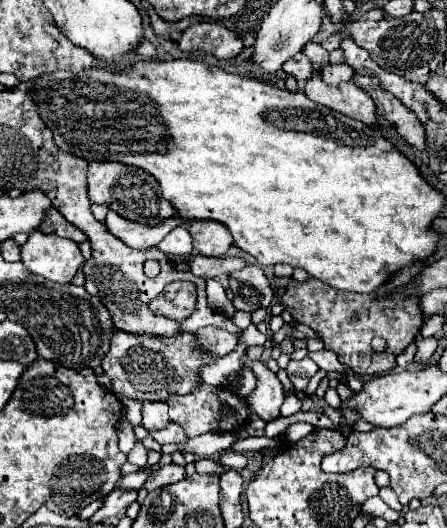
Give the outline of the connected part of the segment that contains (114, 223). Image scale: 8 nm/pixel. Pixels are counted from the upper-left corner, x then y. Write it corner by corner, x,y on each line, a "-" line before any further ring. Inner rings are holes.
108,210
106,218
104,218
104,224
106,224
108,232
114,234
116,238
120,238
126,246
146,250
146,248
152,248
152,244
156,246
170,230
180,226
182,220
172,218
172,220
168,220
168,224
158,224
156,228
144,228
142,224
132,224
130,220
124,220
116,212

